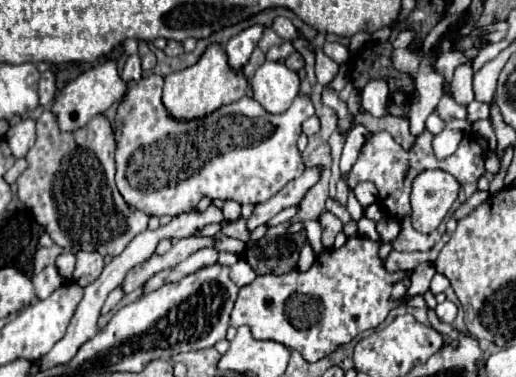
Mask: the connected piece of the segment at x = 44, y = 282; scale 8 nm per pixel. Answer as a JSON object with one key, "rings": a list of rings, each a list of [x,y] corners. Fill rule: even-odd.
{"rings":[[[48,265],[38,275],[32,277],[32,283],[34,283],[36,297],[38,299],[46,299],[50,293],[54,293],[58,287],[62,287],[66,283],[66,277],[62,277],[58,273],[56,265]]]}

